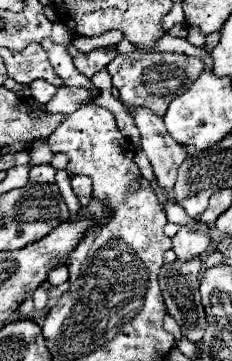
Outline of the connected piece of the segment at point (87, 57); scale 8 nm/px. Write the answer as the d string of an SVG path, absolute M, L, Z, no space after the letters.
M68 45L68 51L74 59L78 73L82 73L86 77L92 77L98 71L102 71L104 67L108 67L108 63L118 55L116 47L104 47L104 49L94 49L92 53L80 53L72 45Z

